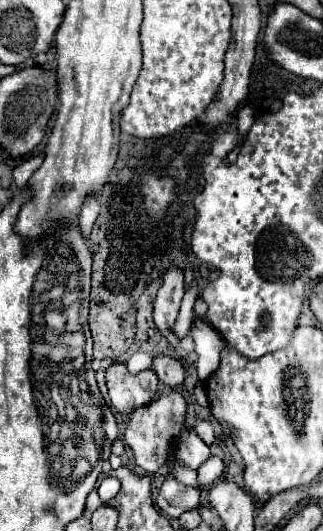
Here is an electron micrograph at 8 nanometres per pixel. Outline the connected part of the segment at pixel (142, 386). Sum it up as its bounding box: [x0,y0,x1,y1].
[107,364,159,412]

